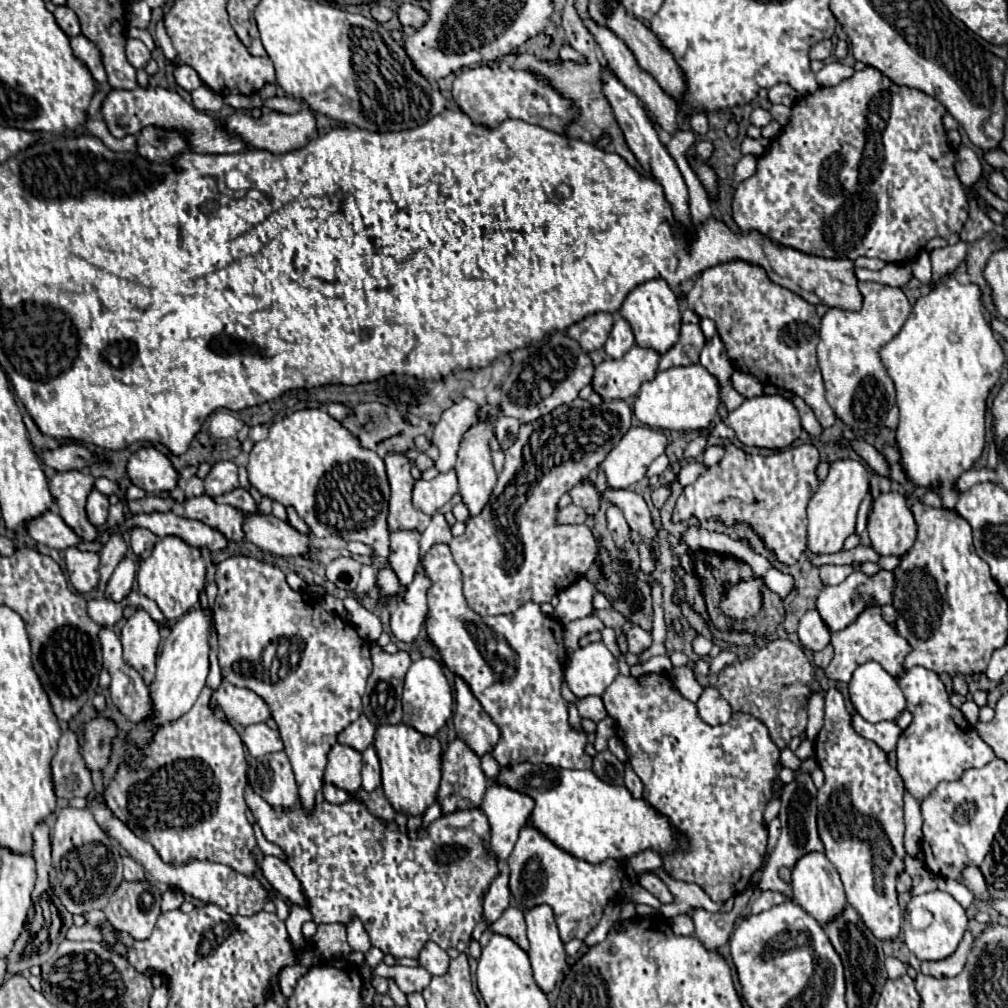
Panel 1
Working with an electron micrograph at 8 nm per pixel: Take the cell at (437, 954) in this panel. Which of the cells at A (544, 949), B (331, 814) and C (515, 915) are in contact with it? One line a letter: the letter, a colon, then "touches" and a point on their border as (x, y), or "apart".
A: apart
B: touches (432, 941)
C: apart

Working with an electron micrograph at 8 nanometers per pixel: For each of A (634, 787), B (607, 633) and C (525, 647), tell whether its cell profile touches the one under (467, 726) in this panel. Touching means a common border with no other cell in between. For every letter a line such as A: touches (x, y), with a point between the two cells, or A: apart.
A: apart
B: apart
C: touches (482, 709)

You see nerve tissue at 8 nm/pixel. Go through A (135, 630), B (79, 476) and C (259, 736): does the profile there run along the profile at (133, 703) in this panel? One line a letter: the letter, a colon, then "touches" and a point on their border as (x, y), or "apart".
A: touches (130, 664)
B: apart
C: apart

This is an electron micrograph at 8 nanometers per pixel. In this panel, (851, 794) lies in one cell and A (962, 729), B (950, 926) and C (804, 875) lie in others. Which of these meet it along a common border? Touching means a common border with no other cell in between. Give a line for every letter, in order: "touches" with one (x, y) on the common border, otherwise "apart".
A: touches (900, 777)
B: touches (902, 922)
C: touches (838, 873)

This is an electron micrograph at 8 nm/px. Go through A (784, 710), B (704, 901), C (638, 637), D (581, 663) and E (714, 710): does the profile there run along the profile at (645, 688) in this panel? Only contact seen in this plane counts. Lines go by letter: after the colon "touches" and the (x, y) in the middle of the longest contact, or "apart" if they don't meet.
A: touches (762, 723)
B: touches (694, 883)
C: apart
D: touches (608, 686)
E: touches (709, 723)

